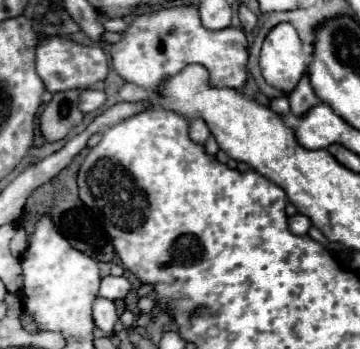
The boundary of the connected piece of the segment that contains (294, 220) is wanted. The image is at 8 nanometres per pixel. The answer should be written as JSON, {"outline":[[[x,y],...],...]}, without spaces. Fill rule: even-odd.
{"outline":[[[295,214],[295,216],[289,218],[289,228],[295,234],[307,234],[309,226],[311,226],[311,220],[307,216],[303,216],[303,214]]]}

